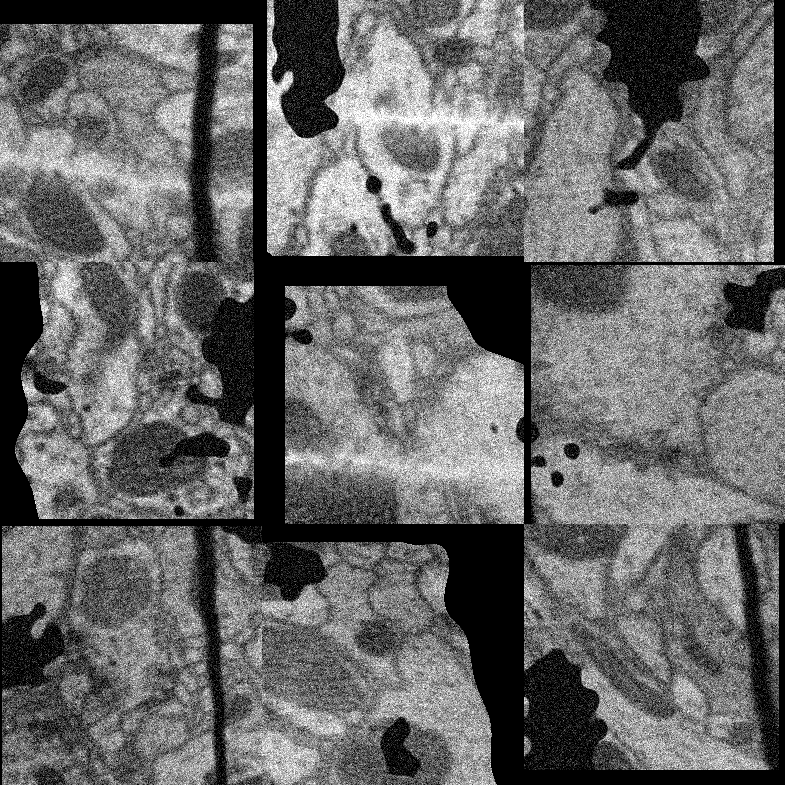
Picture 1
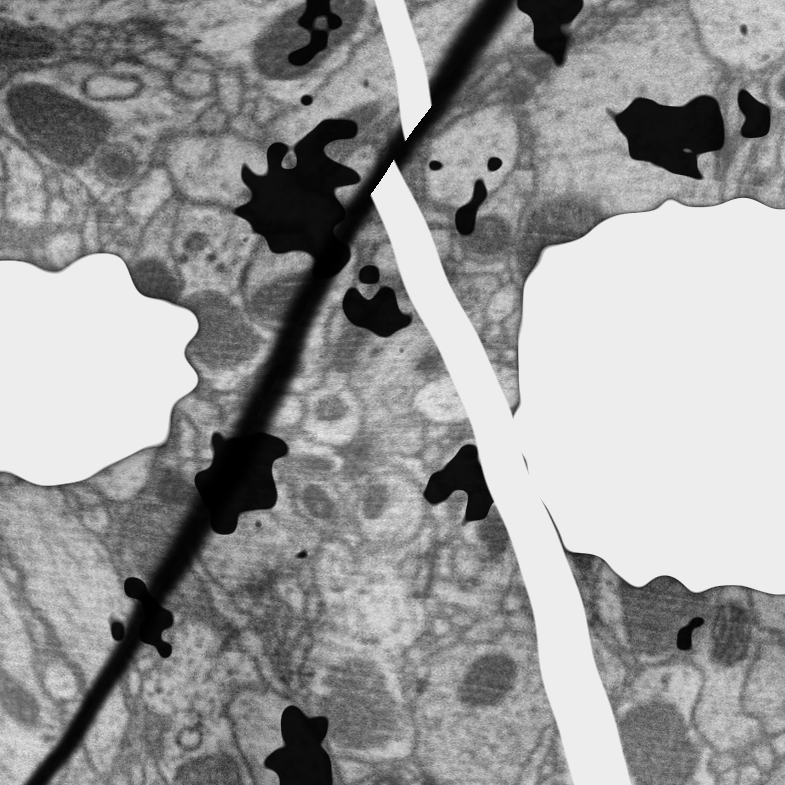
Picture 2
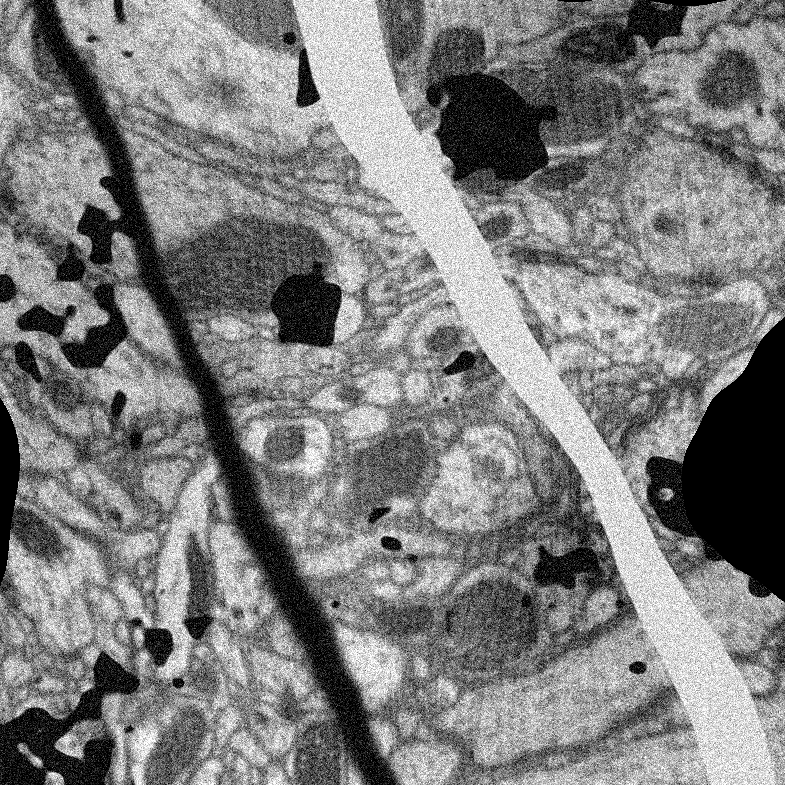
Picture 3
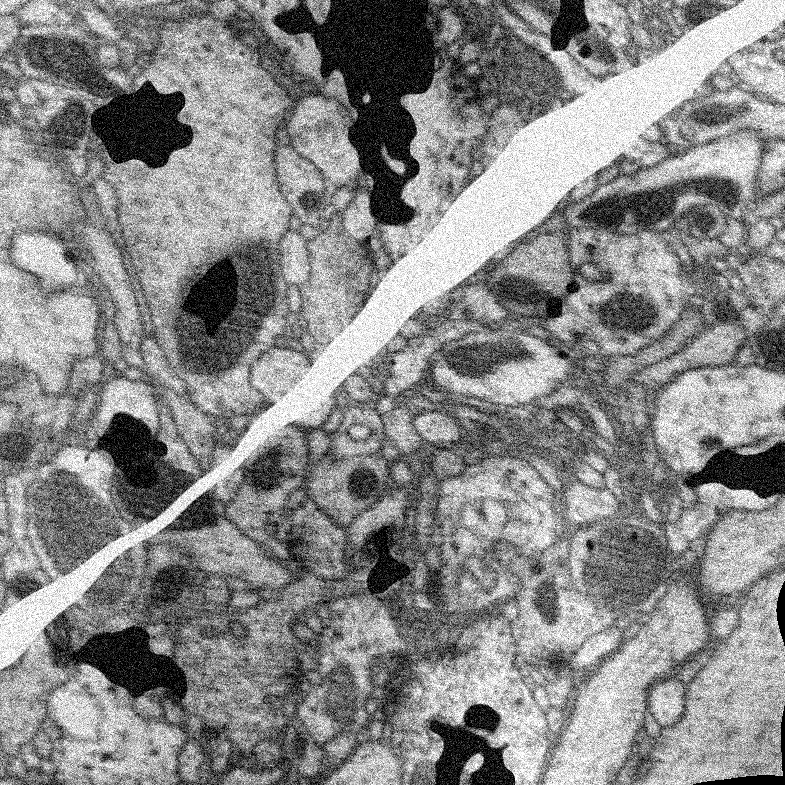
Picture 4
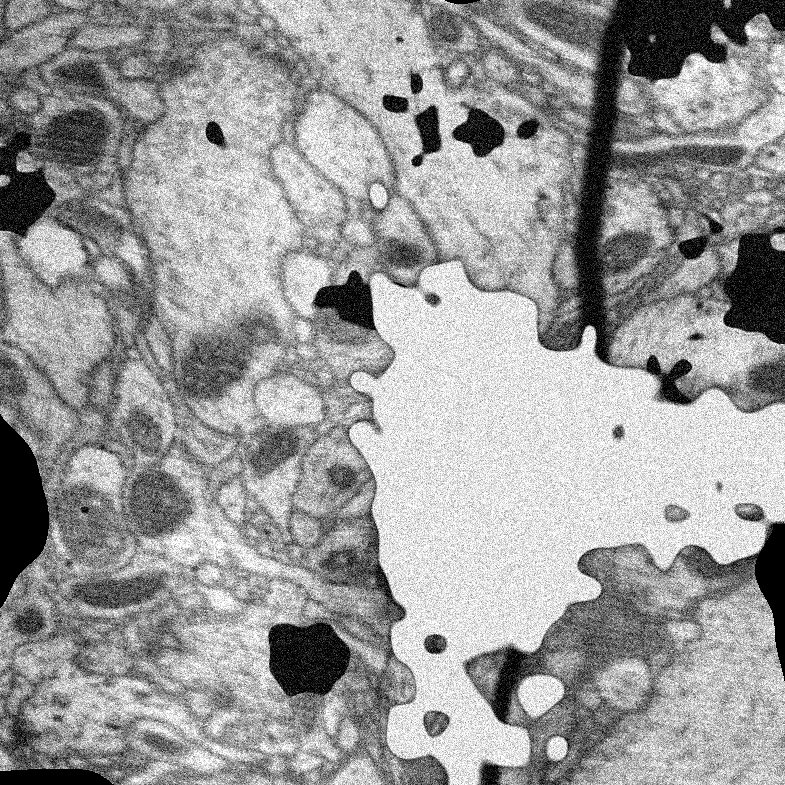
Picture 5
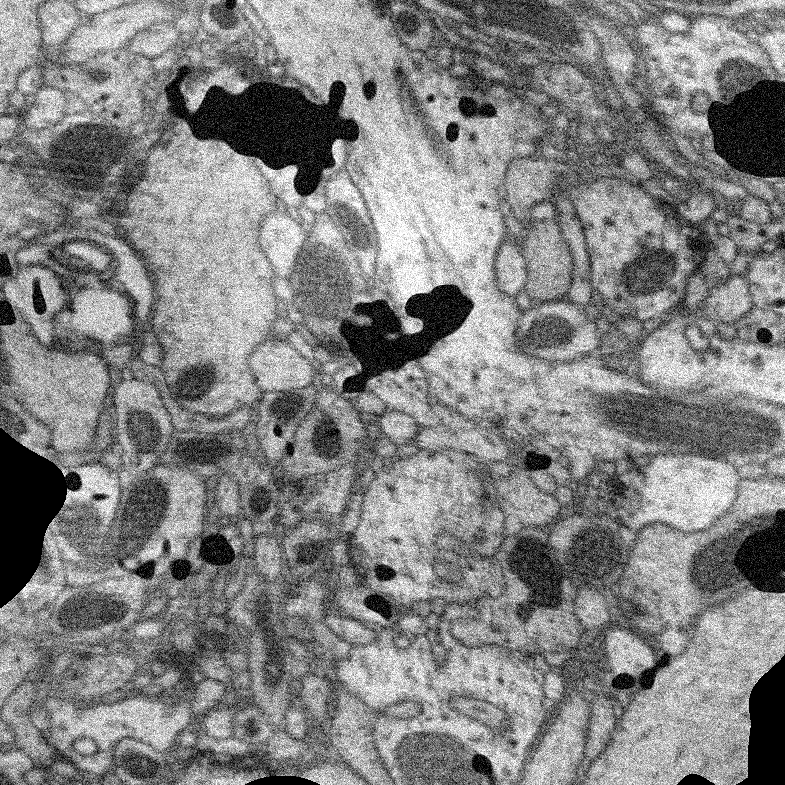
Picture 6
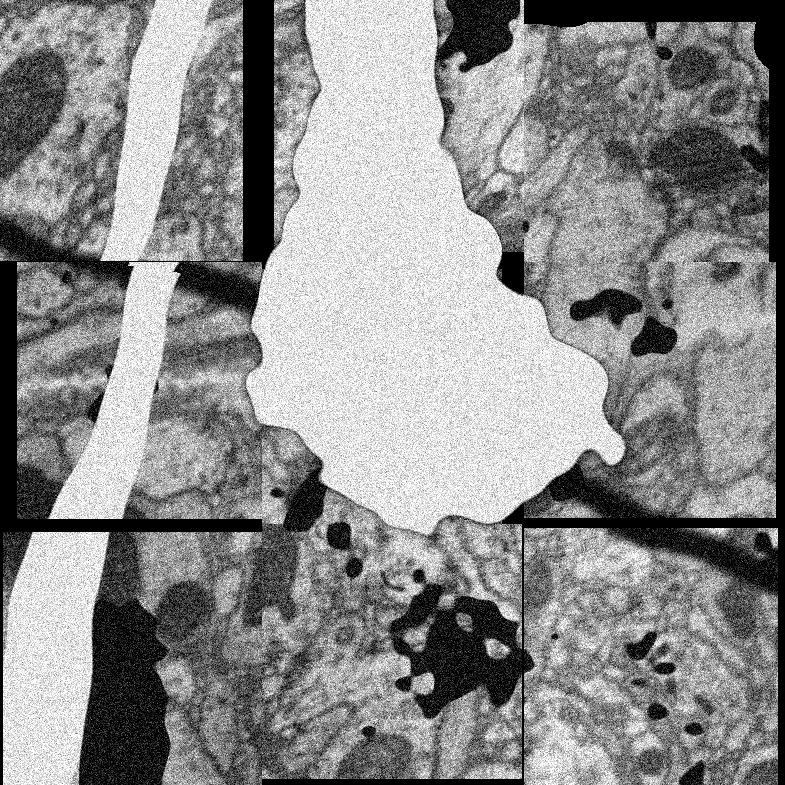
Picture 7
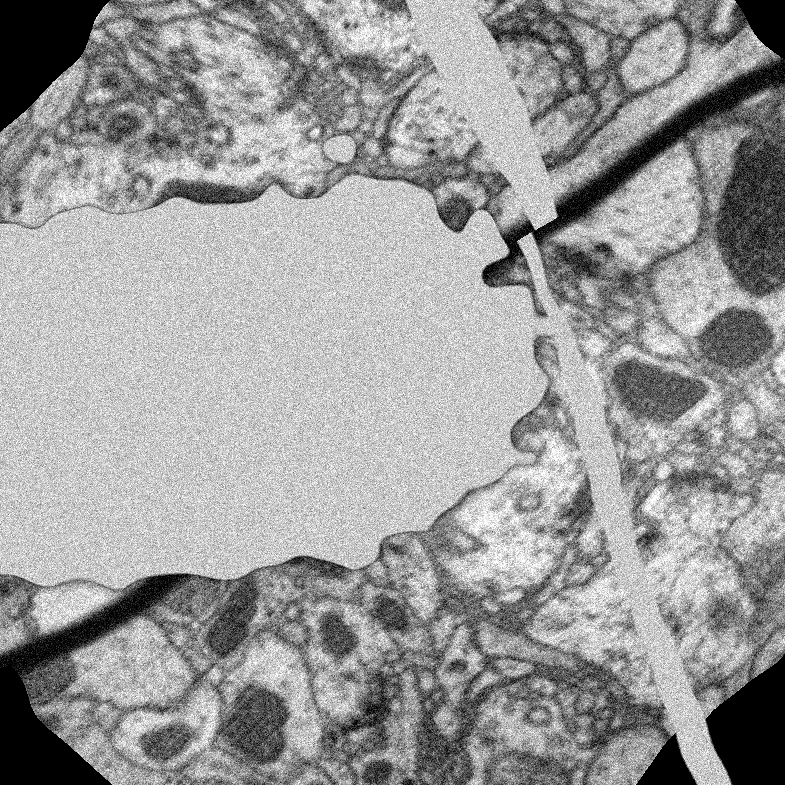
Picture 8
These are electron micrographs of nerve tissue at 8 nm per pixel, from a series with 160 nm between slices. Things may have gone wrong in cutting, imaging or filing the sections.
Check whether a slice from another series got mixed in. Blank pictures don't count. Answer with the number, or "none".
none

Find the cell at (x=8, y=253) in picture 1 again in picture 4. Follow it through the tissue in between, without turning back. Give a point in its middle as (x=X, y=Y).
(x=636, y=284)

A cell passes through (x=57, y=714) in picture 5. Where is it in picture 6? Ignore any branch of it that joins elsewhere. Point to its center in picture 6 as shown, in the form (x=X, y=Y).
(x=147, y=720)

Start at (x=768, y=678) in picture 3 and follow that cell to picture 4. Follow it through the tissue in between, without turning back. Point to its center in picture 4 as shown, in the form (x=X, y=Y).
(x=668, y=696)

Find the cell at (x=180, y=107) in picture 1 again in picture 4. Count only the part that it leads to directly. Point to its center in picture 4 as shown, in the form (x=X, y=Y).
(x=287, y=378)

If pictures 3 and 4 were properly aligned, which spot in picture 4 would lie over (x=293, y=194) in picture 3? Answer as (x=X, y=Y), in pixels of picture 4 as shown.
(x=138, y=320)

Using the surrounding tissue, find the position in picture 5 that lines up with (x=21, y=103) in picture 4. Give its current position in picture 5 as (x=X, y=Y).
(x=33, y=113)

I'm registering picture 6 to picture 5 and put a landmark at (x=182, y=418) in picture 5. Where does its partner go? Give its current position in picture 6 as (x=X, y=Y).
(x=182, y=415)

